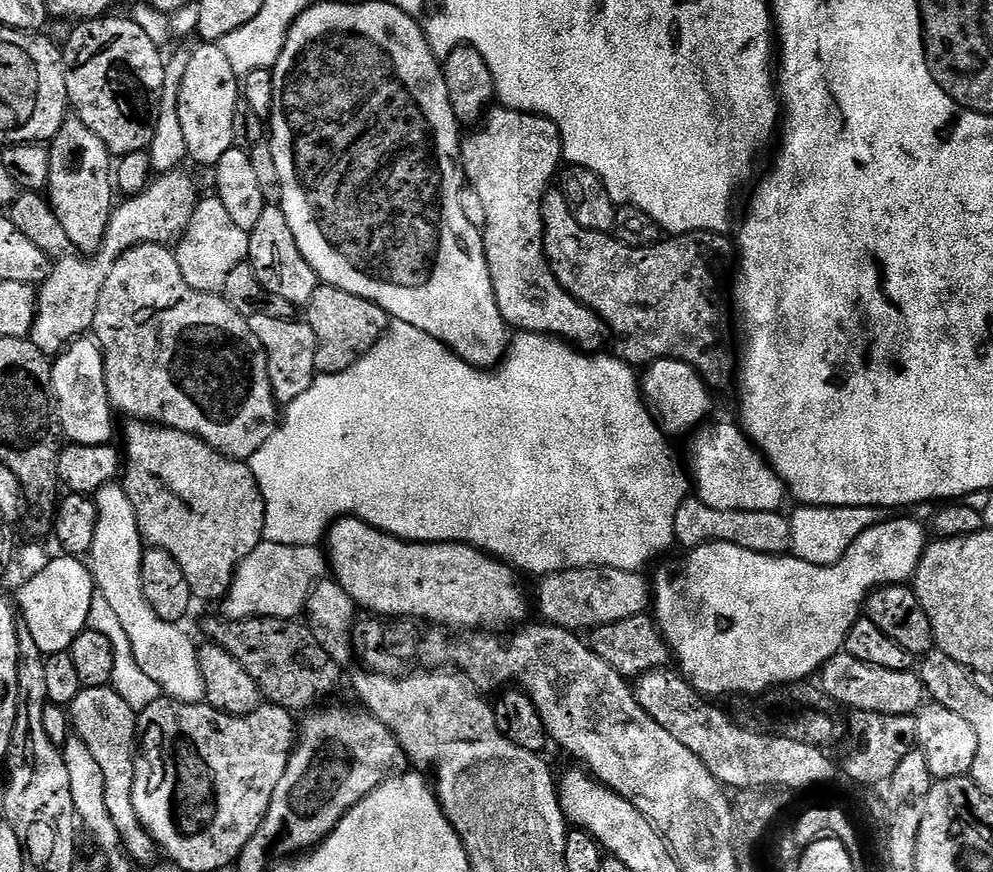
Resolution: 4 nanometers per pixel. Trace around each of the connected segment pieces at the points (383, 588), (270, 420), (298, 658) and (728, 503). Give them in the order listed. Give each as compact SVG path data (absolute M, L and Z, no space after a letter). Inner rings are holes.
M341 516L335 520L328 529L327 544L326 555L335 582L350 596L357 609L364 611L365 608L368 611L365 613L373 617L412 617L429 625L457 624L465 630L484 630L492 626L488 624L516 626L529 619L528 600L524 597L517 569L481 552L479 548L468 544L411 544L408 540L379 532L355 516Z
M139 244L122 258L114 262L110 274L106 278L106 284L102 286L102 294L98 302L98 314L94 325L94 339L100 345L101 352L104 353L104 377L108 387L108 399L112 403L113 409L117 413L125 412L128 418L132 420L142 420L159 424L166 428L173 428L178 432L188 432L191 436L196 436L199 440L204 440L214 449L224 456L229 456L231 460L251 461L252 456L270 438L270 434L276 431L278 427L278 401L272 394L270 378L267 371L260 370L252 376L252 363L255 362L256 356L261 355L262 349L251 335L246 334L246 324L243 319L232 318L236 316L234 306L226 302L223 295L214 292L195 292L189 284L182 278L182 270L178 270L176 253L171 247L163 244Z
M278 618L217 620L205 622L204 632L208 635L205 637L226 650L254 678L267 703L277 704L293 714L304 714L315 709L318 702L327 701L324 699L339 686L341 666L318 644L307 623Z
M736 422L711 424L701 427L691 437L692 453L688 460L692 463L690 480L694 485L695 499L714 510L781 511L785 507L785 486L780 475L768 465L759 448L748 439L743 427Z

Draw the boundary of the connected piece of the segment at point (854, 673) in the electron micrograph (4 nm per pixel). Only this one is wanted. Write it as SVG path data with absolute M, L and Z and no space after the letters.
M847 654L835 656L824 663L818 673L818 687L837 705L845 704L848 710L887 716L912 716L926 700L924 683L915 671L882 670Z

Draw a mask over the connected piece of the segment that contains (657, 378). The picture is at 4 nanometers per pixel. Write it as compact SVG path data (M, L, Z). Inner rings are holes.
M655 360L653 364L647 365L642 372L642 395L649 412L655 416L657 424L664 429L665 433L671 434L673 437L675 437L674 435L680 436L683 432L691 433L693 430L699 429L709 419L709 417L707 418L708 411L712 408L713 393L704 383L704 377L696 369L680 360Z

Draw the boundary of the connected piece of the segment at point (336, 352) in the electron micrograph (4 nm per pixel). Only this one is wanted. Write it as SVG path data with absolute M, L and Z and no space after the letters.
M321 283L314 290L310 302L306 305L306 312L308 312L306 323L310 326L310 330L314 330L314 338L316 339L316 371L320 374L341 372L350 366L354 366L354 362L358 362L370 351L384 337L385 332L390 327L390 317L386 310L382 310L382 306L378 306L366 298L358 298L354 294L346 294L346 290L338 290L326 283Z

